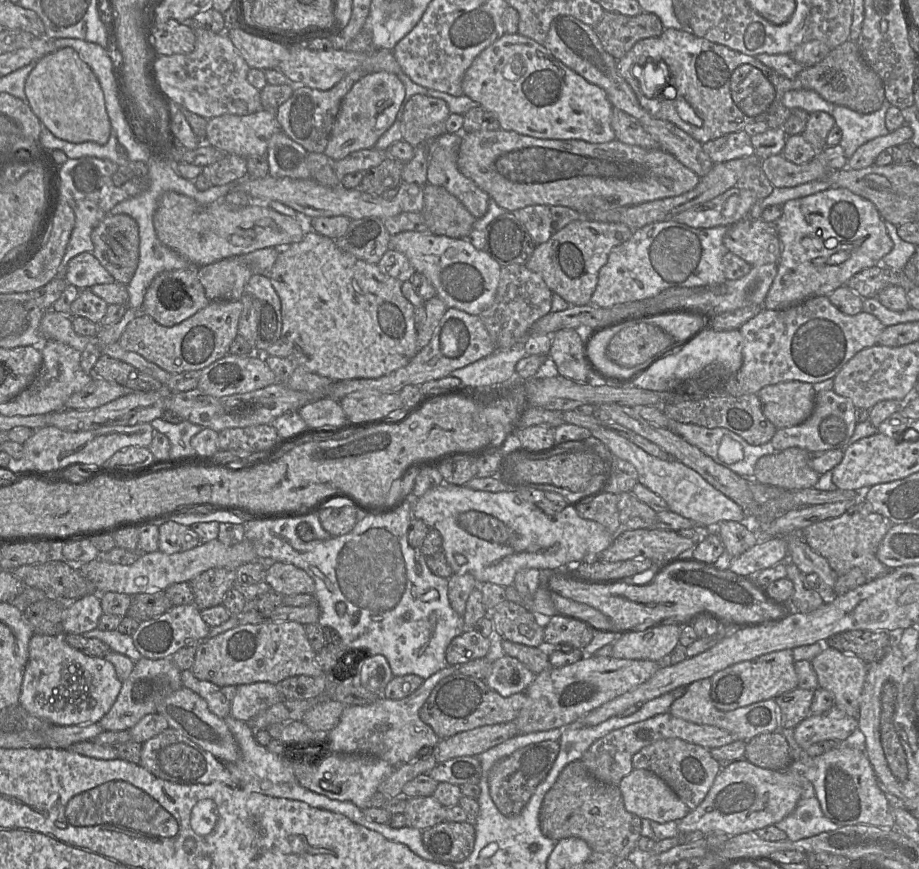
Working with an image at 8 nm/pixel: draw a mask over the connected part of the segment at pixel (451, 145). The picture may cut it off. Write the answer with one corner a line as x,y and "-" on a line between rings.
446,132
431,142
432,155
428,165
427,183
445,188
476,219
482,218
488,211
490,197
458,168
462,133

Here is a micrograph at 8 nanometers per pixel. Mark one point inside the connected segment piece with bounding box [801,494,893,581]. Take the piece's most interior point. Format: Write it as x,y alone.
851,540

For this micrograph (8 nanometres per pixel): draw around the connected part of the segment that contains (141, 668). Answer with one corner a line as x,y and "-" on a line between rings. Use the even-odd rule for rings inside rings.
142,657
138,660
130,675
122,682
120,692
109,709
109,711
98,721
103,731
121,731
129,730
138,723
138,721
147,714
156,712
159,702
182,687
181,670
174,664
170,658
148,659

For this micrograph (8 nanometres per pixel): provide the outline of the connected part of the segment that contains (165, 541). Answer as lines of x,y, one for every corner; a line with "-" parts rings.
172,520
159,526
159,550
173,554
192,549
200,544
198,534
191,527

